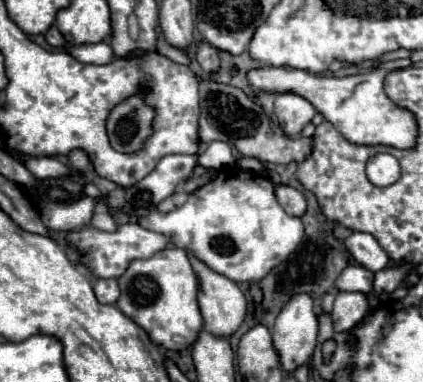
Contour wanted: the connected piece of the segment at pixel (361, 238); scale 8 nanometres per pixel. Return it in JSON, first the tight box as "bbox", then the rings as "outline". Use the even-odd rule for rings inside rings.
{"bbox":[346,233,388,273],"outline":[[[352,233],[346,239],[346,247],[348,247],[348,251],[354,255],[354,259],[360,265],[364,265],[366,269],[370,269],[374,273],[388,267],[388,255],[386,255],[386,251],[368,233]]]}

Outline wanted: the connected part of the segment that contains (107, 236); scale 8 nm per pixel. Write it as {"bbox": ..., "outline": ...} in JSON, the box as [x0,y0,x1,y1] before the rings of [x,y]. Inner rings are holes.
{"bbox":[66,223,168,279],"outline":[[[138,223],[122,225],[116,233],[104,233],[104,231],[96,231],[96,229],[70,231],[66,239],[68,239],[68,243],[76,245],[84,253],[82,263],[86,263],[96,277],[104,277],[104,279],[120,277],[134,259],[148,259],[148,257],[152,257],[158,251],[164,251],[168,247],[168,237],[166,235],[148,231]]]}

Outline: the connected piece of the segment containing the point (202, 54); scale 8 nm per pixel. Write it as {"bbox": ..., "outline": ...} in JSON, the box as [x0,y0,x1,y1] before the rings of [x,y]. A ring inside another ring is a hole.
{"bbox":[196,43,220,75],"outline":[[[200,43],[198,45],[198,53],[196,53],[196,59],[200,63],[200,67],[204,69],[204,73],[208,75],[214,75],[220,67],[220,57],[218,57],[218,49],[214,49],[212,45],[208,43]]]}

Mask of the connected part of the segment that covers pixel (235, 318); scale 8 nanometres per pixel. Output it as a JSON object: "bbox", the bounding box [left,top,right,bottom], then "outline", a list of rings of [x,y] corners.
{"bbox":[188,251,246,335],"outline":[[[188,251],[188,259],[190,259],[190,263],[196,271],[196,277],[198,277],[198,287],[200,287],[198,289],[198,303],[200,303],[206,331],[210,331],[214,335],[232,335],[240,327],[240,323],[246,315],[246,299],[244,299],[242,291],[238,289],[238,285],[232,279],[212,271],[208,265],[204,265],[192,251]]]}

